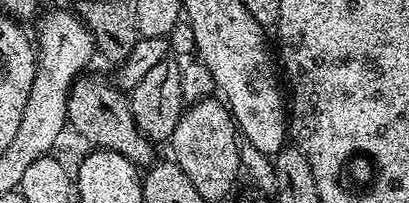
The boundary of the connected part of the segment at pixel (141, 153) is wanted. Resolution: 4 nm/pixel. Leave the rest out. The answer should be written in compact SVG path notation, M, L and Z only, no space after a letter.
M84 73L75 80L67 98L68 124L92 148L101 151L116 151L140 169L146 169L156 162L156 144L141 133L137 121L133 121L131 100L114 82L98 79L92 73Z

